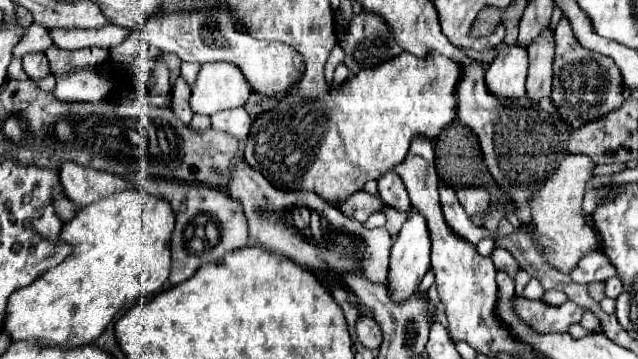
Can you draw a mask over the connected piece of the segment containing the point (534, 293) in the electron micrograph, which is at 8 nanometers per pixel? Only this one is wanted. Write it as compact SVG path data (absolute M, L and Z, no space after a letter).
M530 279L530 283L524 289L524 297L528 297L528 299L542 299L542 295L544 295L542 283L538 279Z

